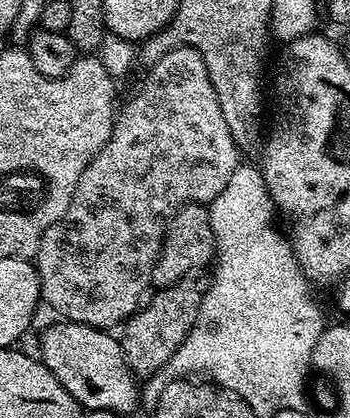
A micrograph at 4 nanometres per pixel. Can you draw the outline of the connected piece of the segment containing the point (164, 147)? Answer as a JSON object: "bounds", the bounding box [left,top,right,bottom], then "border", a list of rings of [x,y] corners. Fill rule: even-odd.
{"bounds":[35,45,239,331],"border":[[[185,45],[169,48],[173,49],[150,67],[141,90],[122,109],[120,106],[111,139],[91,159],[67,211],[39,243],[35,264],[41,299],[57,312],[58,318],[106,331],[116,330],[128,321],[142,304],[145,288],[150,288],[153,265],[169,220],[185,205],[208,206],[227,187],[227,179],[238,167],[239,146],[231,139],[223,111],[219,111],[219,99],[203,55]]]}

